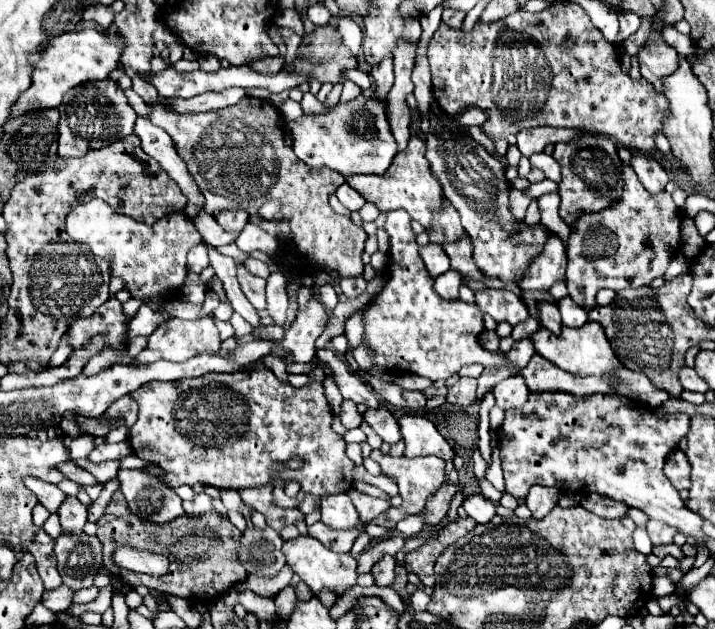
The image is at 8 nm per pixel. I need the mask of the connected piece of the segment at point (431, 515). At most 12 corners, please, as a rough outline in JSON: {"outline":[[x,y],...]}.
{"outline":[[442,485],[426,503],[426,521],[438,523],[448,513],[452,495],[462,489],[460,485]]}

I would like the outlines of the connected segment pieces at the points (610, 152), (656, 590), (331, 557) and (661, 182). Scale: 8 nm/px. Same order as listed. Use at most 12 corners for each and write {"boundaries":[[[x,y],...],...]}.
{"boundaries":[[[604,135],[556,143],[560,217],[620,201],[622,161]],[[654,577],[653,594],[657,597],[674,593],[674,581]],[[310,535],[284,543],[286,561],[318,595],[342,597],[358,579],[350,553]],[[634,153],[632,169],[648,193],[664,191],[668,175],[650,155]]]}

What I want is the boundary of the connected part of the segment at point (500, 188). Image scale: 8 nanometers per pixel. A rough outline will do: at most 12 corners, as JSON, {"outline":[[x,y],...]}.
{"outline":[[428,131],[426,159],[486,277],[518,283],[552,231],[510,213],[500,159]]}

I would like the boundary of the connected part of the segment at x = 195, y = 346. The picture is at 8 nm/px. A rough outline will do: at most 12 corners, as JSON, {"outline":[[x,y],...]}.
{"outline":[[212,317],[168,319],[148,337],[138,364],[186,361],[218,351]]}

